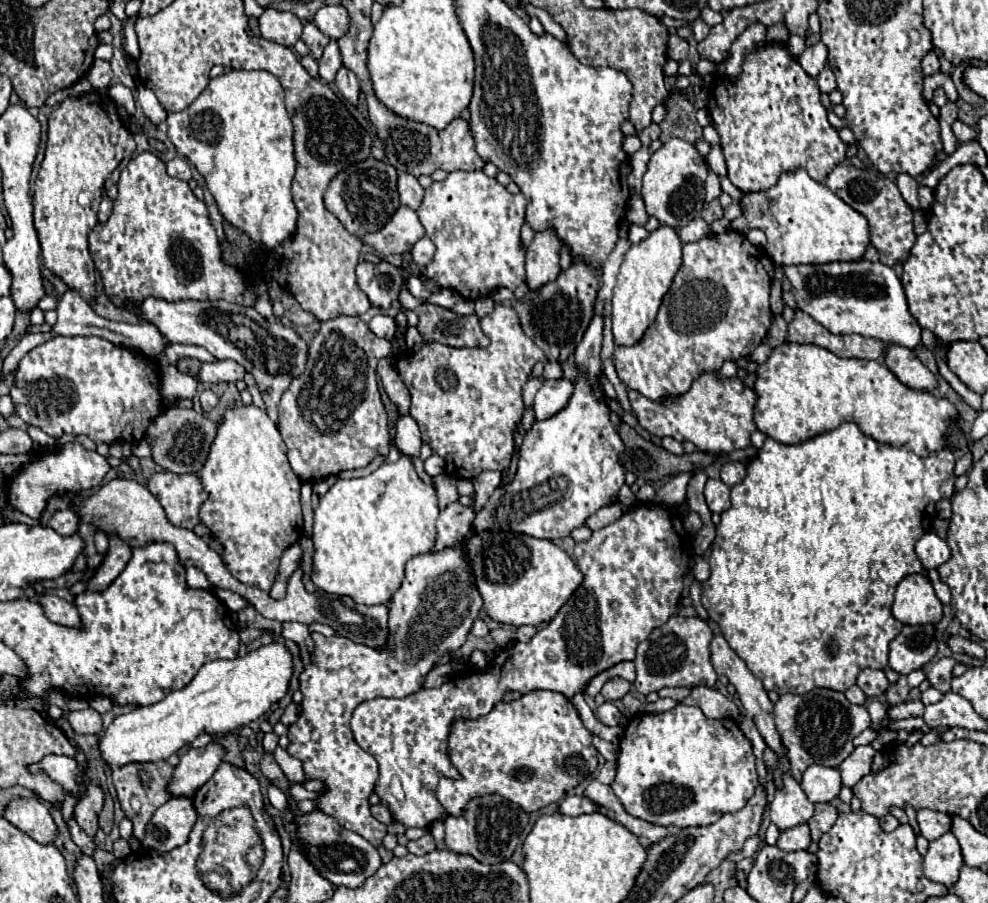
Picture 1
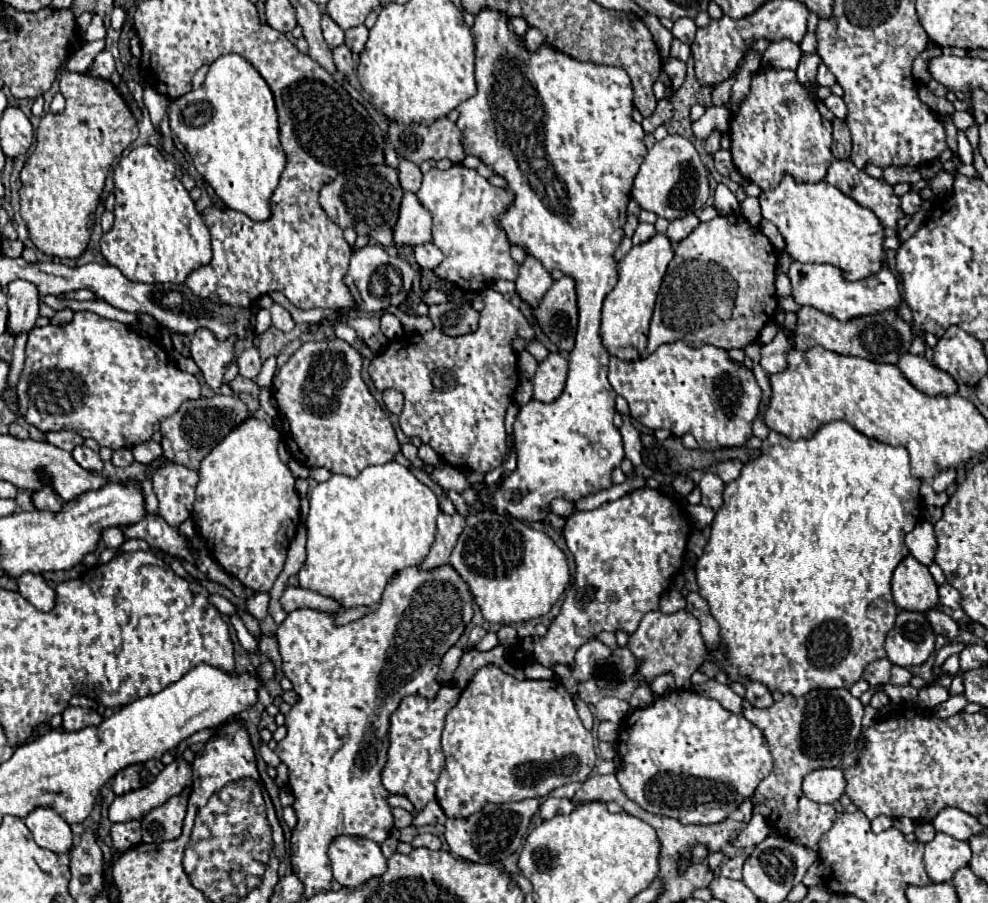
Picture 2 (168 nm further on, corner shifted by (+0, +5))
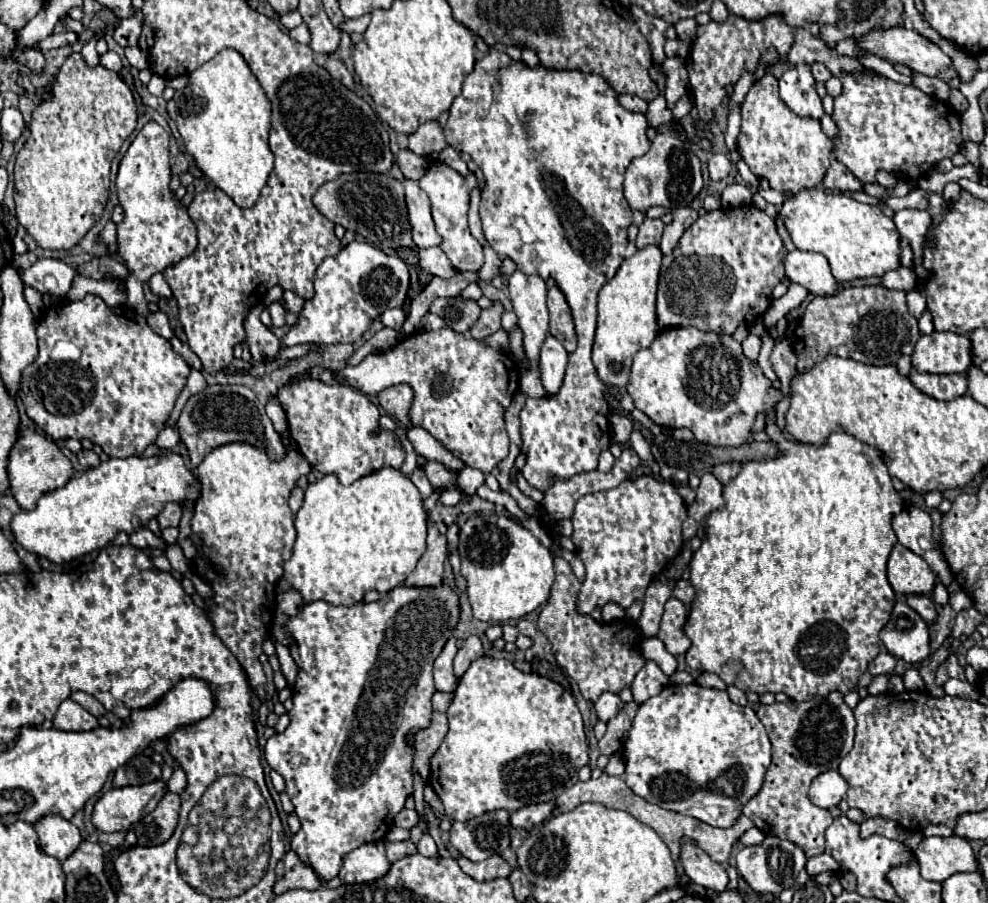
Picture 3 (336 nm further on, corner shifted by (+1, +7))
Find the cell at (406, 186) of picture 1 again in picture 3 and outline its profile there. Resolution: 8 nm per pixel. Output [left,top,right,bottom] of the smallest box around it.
[395,149,427,181]

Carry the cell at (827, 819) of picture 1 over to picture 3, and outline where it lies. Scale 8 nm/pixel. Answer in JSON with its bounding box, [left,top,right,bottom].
[743,691,855,857]

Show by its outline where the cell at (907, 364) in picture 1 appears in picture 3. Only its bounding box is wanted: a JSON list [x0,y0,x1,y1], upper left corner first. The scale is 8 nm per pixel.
[909,369,967,401]

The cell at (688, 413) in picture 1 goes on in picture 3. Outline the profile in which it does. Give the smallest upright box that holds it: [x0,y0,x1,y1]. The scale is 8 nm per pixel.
[627,327,781,447]

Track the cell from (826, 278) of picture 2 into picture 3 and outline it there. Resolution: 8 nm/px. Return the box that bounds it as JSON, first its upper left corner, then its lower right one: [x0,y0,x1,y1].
[785,251,839,295]

